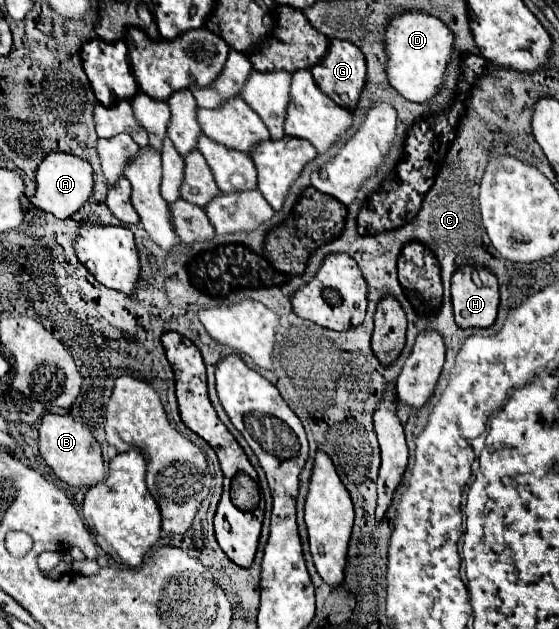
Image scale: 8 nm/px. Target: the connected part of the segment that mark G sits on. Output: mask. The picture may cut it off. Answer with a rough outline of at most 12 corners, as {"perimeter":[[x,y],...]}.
{"perimeter":[[331,40],[311,68],[317,86],[345,106],[367,84],[363,54]]}

